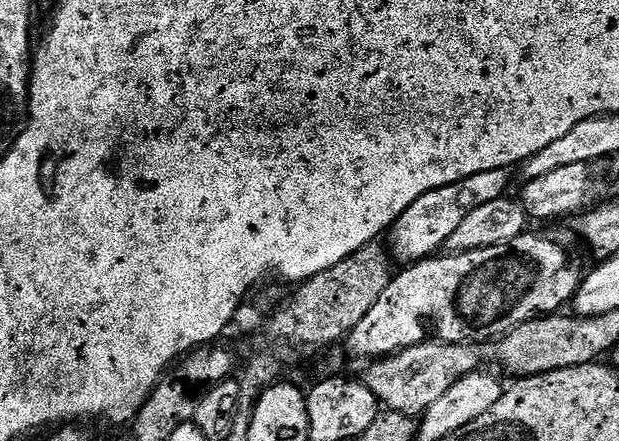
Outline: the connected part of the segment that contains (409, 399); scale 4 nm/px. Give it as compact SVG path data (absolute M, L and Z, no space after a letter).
M434 338L425 344L402 348L392 356L375 359L371 363L374 365L364 375L364 382L389 411L418 418L428 406L432 406L432 402L437 402L447 390L452 390L460 378L483 367L482 352L478 348L481 347L474 342L443 344Z

